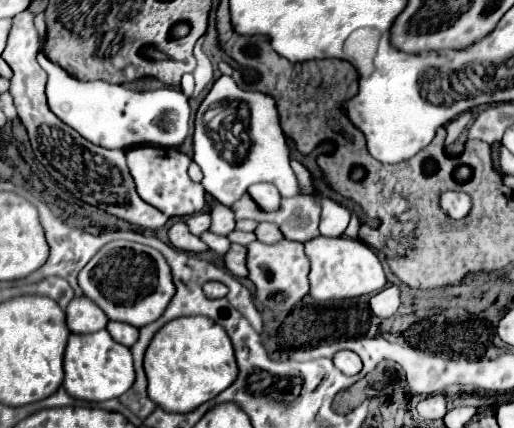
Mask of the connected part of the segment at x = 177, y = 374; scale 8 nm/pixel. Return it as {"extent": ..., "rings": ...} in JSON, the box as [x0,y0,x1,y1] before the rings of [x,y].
{"extent":[143,316,237,412],"rings":[[[181,316],[181,318],[167,322],[165,326],[161,326],[145,350],[143,368],[147,374],[149,398],[157,406],[161,406],[163,410],[169,410],[169,412],[195,410],[199,404],[215,398],[221,390],[231,386],[233,380],[237,378],[237,362],[235,362],[233,346],[231,346],[227,332],[217,322],[213,322],[211,318],[205,318],[205,316]]]}

